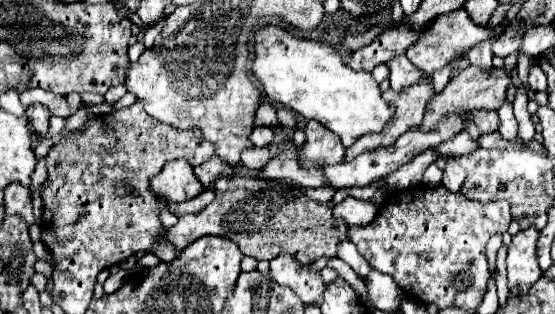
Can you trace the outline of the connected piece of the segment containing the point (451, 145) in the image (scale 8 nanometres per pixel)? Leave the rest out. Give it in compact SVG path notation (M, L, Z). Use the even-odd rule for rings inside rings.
M460 132L458 136L454 136L452 140L446 140L442 142L440 146L436 146L434 150L440 154L440 156L462 156L466 152L472 152L476 148L476 142L466 134L466 132Z

